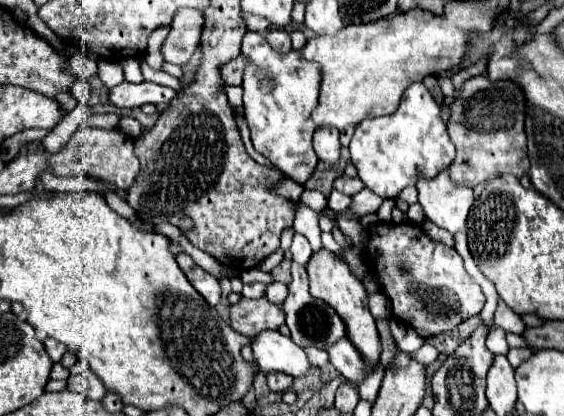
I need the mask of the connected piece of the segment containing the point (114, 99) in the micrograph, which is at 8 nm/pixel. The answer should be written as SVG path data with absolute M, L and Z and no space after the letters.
M122 82L110 90L110 102L120 108L140 108L144 104L170 104L178 94L172 88L154 84L154 82L140 82L130 84Z

